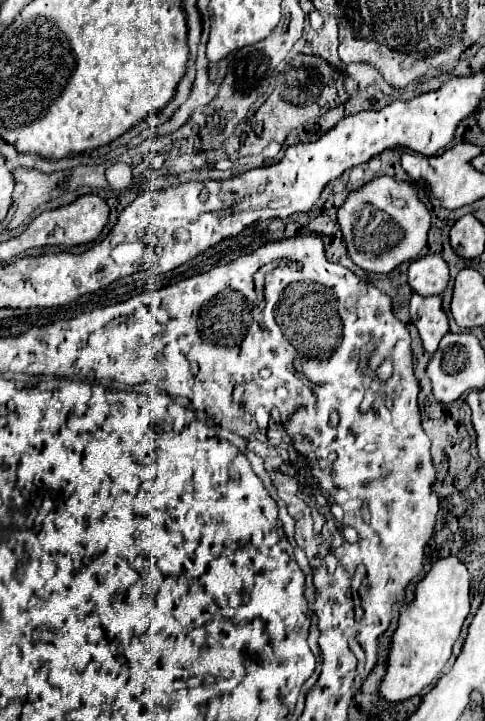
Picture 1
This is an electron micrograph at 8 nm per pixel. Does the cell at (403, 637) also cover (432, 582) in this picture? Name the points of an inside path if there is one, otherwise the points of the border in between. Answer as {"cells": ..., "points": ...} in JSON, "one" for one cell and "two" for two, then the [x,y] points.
{"cells":"one","points":[[423,613]]}

